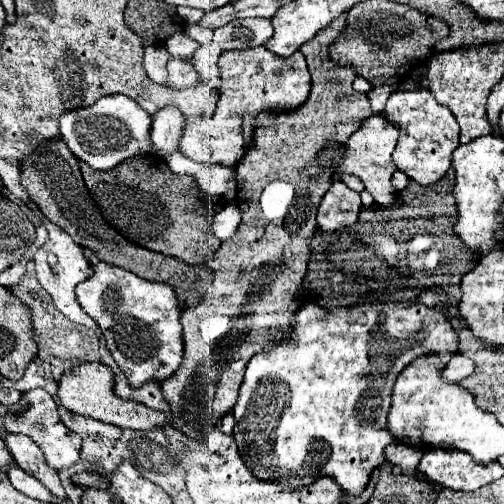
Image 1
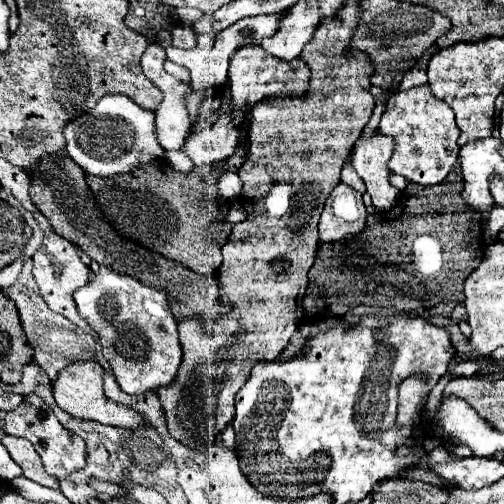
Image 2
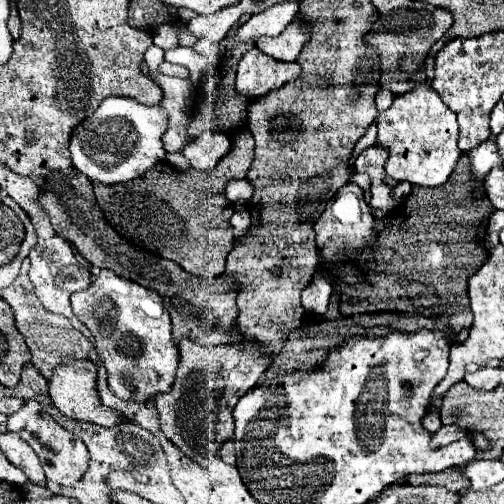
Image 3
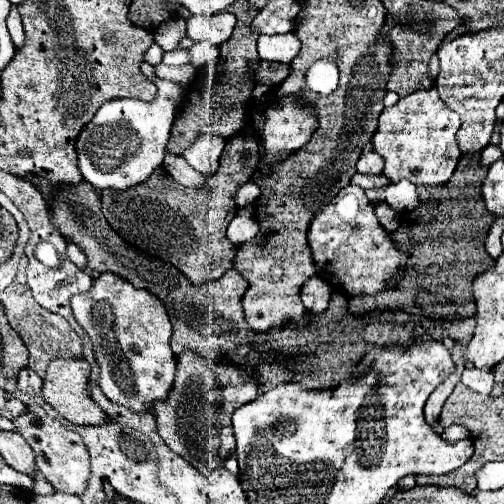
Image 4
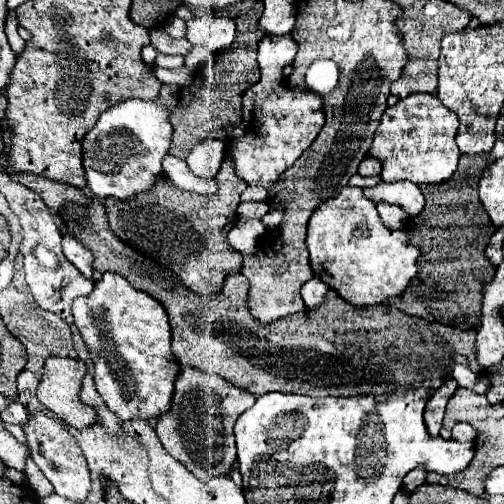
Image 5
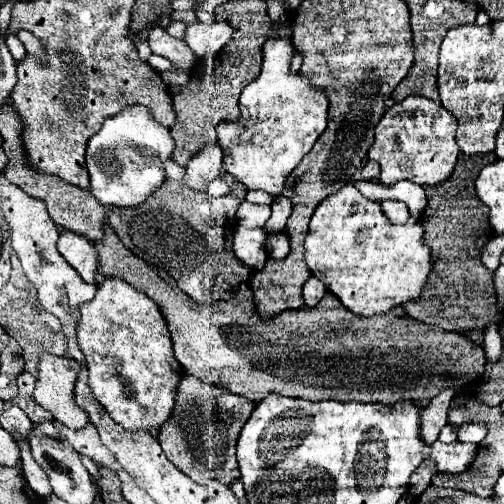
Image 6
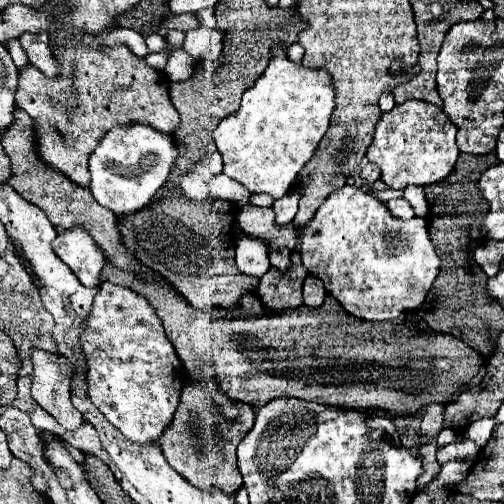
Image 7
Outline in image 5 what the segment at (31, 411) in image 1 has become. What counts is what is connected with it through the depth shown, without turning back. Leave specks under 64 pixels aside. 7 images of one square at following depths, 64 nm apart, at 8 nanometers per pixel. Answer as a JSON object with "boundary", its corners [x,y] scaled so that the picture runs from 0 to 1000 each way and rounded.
{"boundary":[[[83,817],[60,821],[56,837],[44,841],[44,853],[52,861],[56,889],[63,897],[63,913],[87,937],[87,944],[103,956],[107,976],[119,984],[167,996],[167,988],[179,976],[179,937],[175,937],[171,905],[163,889],[151,881],[151,869],[135,853],[127,853],[127,845],[115,833],[95,829]]]}

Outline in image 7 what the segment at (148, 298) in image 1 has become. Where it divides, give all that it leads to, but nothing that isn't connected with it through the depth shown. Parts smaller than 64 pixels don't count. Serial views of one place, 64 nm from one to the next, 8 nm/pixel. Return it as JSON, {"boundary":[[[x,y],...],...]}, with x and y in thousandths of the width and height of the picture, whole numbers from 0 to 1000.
{"boundary":[[[202,560],[171,627],[159,683],[175,714],[179,794],[254,873],[310,877],[341,837],[365,762],[361,722],[310,615],[266,575]]]}

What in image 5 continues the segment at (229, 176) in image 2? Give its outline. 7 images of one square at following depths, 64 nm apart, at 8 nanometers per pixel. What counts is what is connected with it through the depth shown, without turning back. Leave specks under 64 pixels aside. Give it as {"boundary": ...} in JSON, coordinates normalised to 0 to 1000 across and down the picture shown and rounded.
{"boundary":[[[492,369],[492,373],[480,381],[476,397],[480,397],[480,401],[484,401],[484,397],[528,397],[528,373]]]}

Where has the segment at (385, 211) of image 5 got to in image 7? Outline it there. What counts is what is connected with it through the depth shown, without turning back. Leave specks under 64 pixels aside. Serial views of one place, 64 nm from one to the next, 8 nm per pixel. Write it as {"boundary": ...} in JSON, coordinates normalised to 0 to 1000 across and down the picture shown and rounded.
{"boundary":[[[802,393],[770,397],[770,401],[766,401],[766,413],[774,417],[774,425],[778,425],[778,429],[786,429],[786,433],[794,433],[794,437],[810,437],[810,433],[825,429],[825,425],[821,425],[821,417],[817,417],[817,409],[813,409]]]}

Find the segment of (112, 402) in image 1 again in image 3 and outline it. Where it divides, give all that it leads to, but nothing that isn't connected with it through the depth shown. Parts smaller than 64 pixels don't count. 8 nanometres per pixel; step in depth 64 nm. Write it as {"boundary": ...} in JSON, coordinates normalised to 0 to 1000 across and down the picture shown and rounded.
{"boundary":[[[147,714],[139,722],[119,722],[107,730],[107,746],[95,754],[95,782],[107,798],[107,806],[135,829],[183,837],[194,845],[230,845],[250,837],[246,821],[214,810],[202,802],[194,782],[194,726],[183,714]]]}

